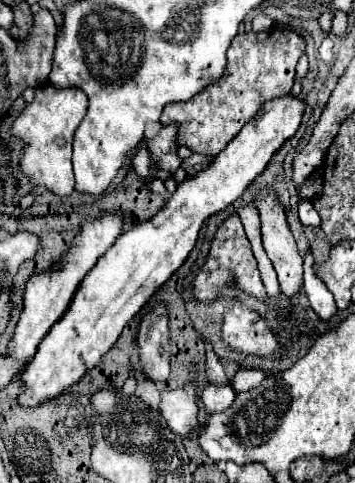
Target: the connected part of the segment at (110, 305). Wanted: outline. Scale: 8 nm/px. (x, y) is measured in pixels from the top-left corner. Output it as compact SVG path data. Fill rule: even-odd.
M281 96L265 102L255 118L243 126L243 130L205 170L185 178L177 186L175 194L155 214L157 220L137 224L115 240L115 244L97 260L95 268L83 278L71 306L43 338L35 358L23 372L25 392L19 396L23 408L39 406L57 398L87 370L97 366L101 356L107 354L119 340L129 320L187 260L203 222L233 204L267 168L273 154L295 136L305 114L305 106L307 104L303 98L293 96Z

